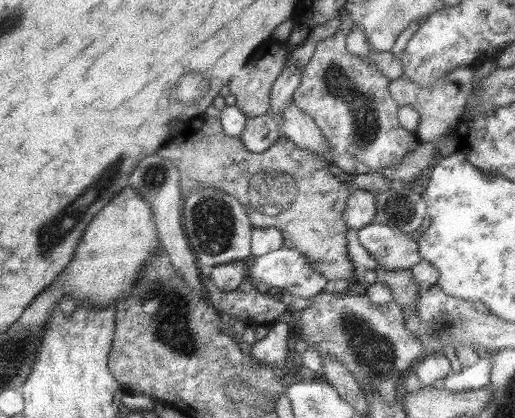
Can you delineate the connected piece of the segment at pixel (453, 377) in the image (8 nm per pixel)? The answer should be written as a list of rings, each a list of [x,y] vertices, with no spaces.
[[[478,358],[471,366],[461,367],[458,371],[451,370],[442,380],[443,388],[449,392],[465,392],[486,386],[489,380],[490,360]]]

